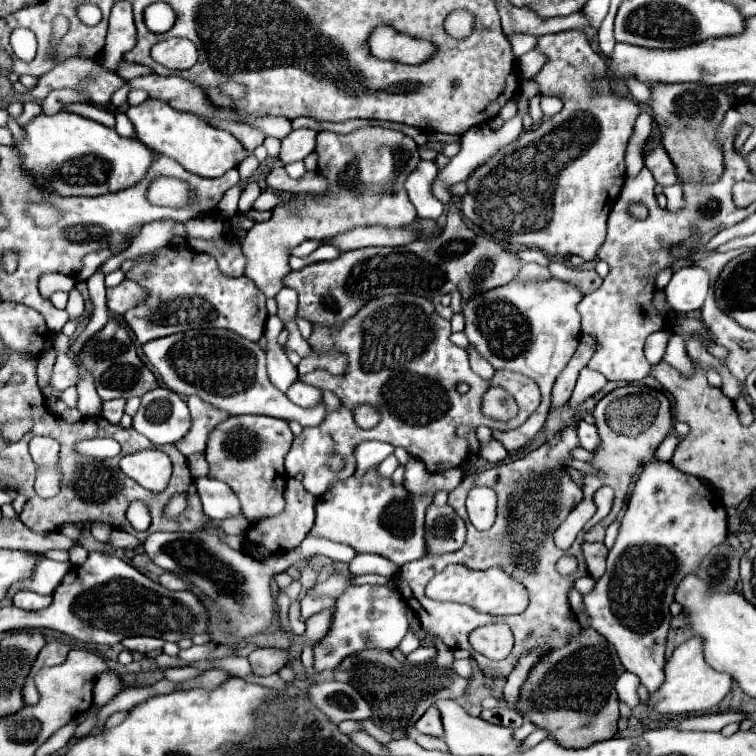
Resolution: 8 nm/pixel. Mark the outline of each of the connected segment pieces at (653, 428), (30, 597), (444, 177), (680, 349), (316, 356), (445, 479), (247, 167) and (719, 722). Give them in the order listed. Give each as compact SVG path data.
M627 385L627 387L607 393L593 409L593 417L595 417L595 427L597 427L597 433L601 439L601 447L597 451L593 451L593 461L589 461L589 463L601 475L583 473L583 495L593 495L599 487L609 485L615 491L615 501L613 501L611 513L601 523L597 523L595 527L591 527L585 533L585 541L589 541L589 543L603 541L605 529L617 519L617 515L625 503L625 495L627 495L627 489L629 489L629 483L631 483L635 471L645 461L653 459L655 449L669 435L671 425L673 425L671 403L667 401L667 397L661 391L647 389L647 387L641 389L635 385Z
M19 591L13 597L13 605L25 611L39 611L51 605L51 595L39 595L33 591Z
M519 93L513 101L517 103L517 115L515 115L513 119L505 121L501 129L497 129L497 131L483 129L483 131L481 131L481 125L477 125L477 127L469 129L469 131L461 137L461 151L447 163L445 169L439 171L439 175L437 175L439 181L445 181L447 185L455 185L455 183L459 183L459 181L465 181L477 167L481 167L481 163L487 163L487 159L491 159L497 151L501 151L501 147L507 147L511 141L515 141L515 139L521 135L521 131L523 131L523 117L525 117L525 113L527 113L529 99L527 99L523 93Z
M673 335L669 339L669 345L665 351L665 361L669 365L673 365L685 377L693 375L693 363L685 351L685 339L681 335Z
M311 349L311 353L301 359L297 371L299 371L299 375L305 375L315 369L325 369L333 375L345 375L345 369L347 369L345 353L341 353L341 351L317 353L315 349Z
M409 459L405 465L405 487L411 493L425 495L425 493L435 493L439 489L453 491L463 479L463 471L459 467L449 469L447 473L429 473L425 465L419 459Z
M249 153L249 155L247 155L247 159L245 159L245 161L243 161L243 163L237 167L237 169L239 169L239 173L241 173L241 183L245 183L247 179L251 179L257 167L259 167L257 157L255 157L253 153Z
M709 713L709 715L697 715L697 717L689 717L683 719L677 729L679 731L721 731L725 725L737 721L741 723L745 719L743 713Z

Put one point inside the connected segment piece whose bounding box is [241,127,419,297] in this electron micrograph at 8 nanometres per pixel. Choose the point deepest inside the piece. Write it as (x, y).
(366, 170)

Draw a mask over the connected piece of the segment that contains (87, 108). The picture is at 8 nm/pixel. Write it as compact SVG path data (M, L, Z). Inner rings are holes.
M73 103L73 105L67 105L65 111L71 111L71 113L77 113L81 117L87 117L87 119L93 119L105 127L115 127L115 117L113 117L113 111L101 107L101 105L95 105L95 103Z

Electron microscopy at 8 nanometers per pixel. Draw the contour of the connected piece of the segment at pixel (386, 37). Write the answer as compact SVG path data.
M377 27L369 37L371 53L379 59L399 61L399 63L423 63L433 55L433 45L421 39L411 39L403 33L397 33L391 27Z

